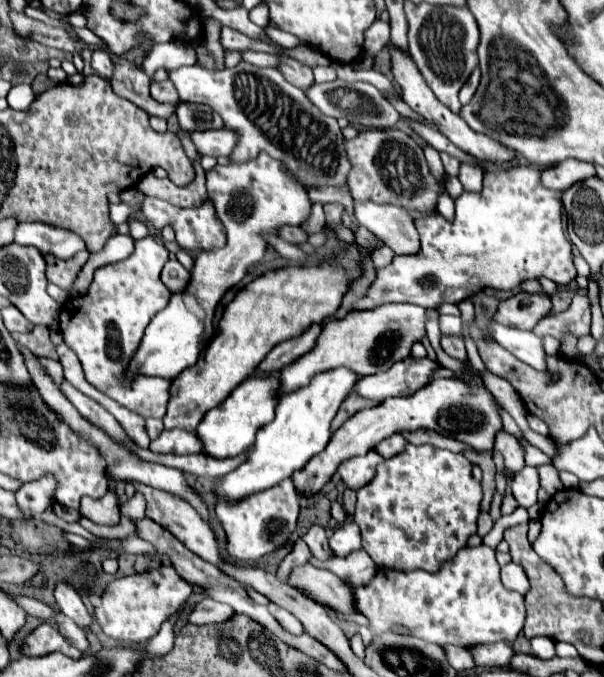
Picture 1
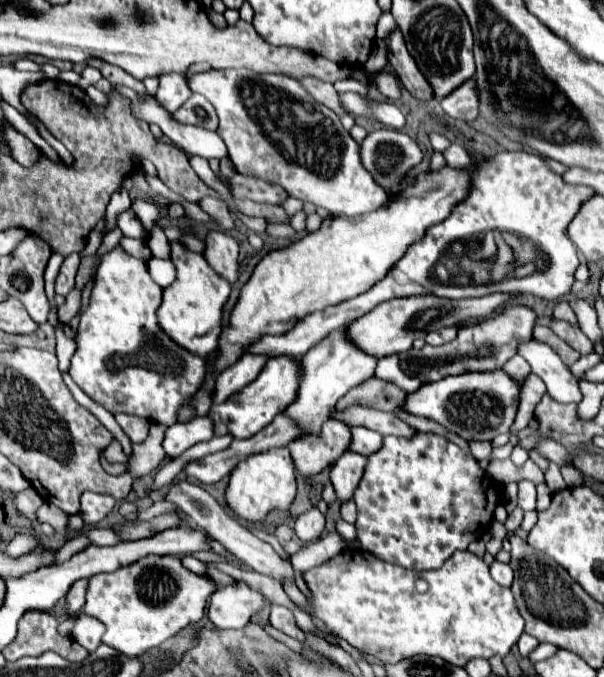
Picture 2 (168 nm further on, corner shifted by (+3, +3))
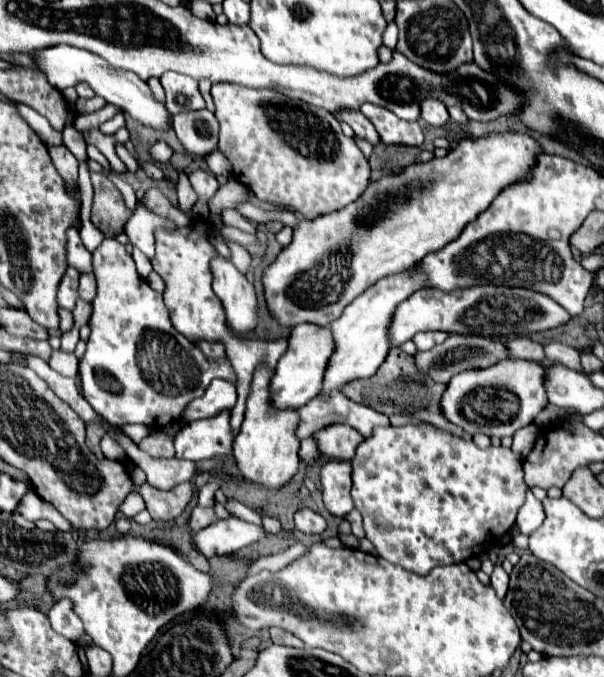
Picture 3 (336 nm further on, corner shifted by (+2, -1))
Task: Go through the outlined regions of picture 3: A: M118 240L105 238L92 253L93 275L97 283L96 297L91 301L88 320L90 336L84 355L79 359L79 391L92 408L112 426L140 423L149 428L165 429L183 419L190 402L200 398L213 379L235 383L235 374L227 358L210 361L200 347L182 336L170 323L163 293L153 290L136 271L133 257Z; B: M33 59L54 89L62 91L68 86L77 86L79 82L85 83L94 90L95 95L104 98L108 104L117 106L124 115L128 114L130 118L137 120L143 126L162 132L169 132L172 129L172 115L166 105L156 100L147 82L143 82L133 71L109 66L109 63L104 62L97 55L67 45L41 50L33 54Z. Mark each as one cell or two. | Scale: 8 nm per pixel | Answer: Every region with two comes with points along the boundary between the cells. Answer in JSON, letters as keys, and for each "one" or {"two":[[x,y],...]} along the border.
{"A":"one","B":"one"}

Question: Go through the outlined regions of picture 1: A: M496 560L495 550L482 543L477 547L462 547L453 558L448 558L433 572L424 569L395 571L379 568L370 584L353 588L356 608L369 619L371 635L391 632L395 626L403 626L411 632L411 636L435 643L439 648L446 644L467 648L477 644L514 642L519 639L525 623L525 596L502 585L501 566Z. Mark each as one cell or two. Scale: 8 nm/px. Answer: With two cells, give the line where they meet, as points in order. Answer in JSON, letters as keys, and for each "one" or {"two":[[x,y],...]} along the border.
{"A":"one"}

